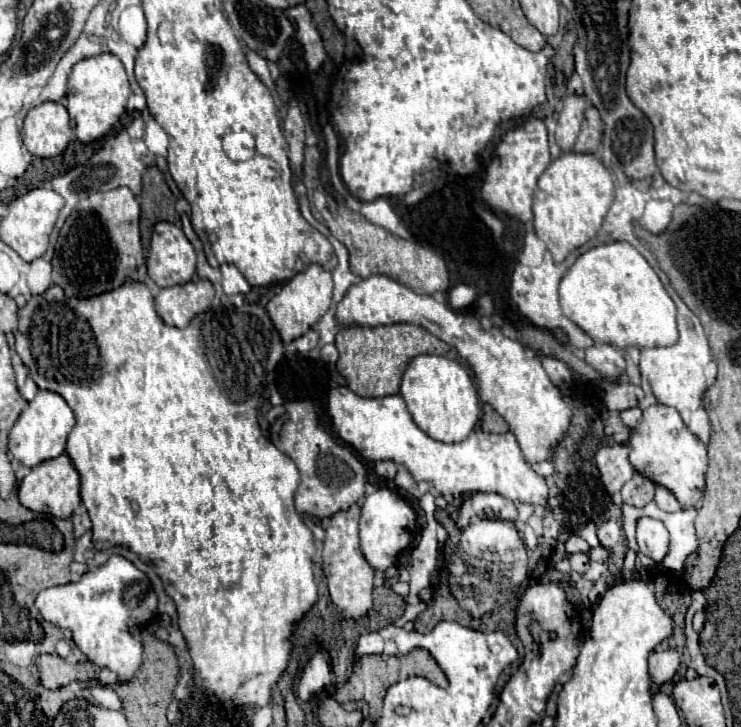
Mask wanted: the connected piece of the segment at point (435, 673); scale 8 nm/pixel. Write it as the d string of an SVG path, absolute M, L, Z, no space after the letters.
M415 649L415 651L407 653L407 655L403 655L401 657L401 673L403 675L425 677L425 679L429 679L431 683L435 683L439 687L447 687L447 683L449 683L445 673L437 665L437 661L425 649Z

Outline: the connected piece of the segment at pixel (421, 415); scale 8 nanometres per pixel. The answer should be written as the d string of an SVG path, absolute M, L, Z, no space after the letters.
M417 355L403 373L399 395L407 403L407 411L417 427L441 443L463 441L481 417L481 401L469 373L457 361L447 357Z

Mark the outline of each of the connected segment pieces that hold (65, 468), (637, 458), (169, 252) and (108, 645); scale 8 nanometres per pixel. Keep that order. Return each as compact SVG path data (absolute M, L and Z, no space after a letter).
M63 453L59 457L47 459L47 461L39 463L37 467L33 467L19 483L19 501L21 501L21 505L25 505L31 511L49 513L49 515L55 515L61 519L71 517L75 507L81 505L81 495L79 495L79 473L77 473L75 465L71 463L69 455Z
M651 405L643 411L643 417L635 429L631 429L625 445L629 451L629 463L653 483L669 489L683 507L693 507L701 497L707 471L707 449L689 433L679 413L667 405Z
M157 223L151 235L147 271L157 287L189 283L195 277L195 249L173 223Z
M113 555L113 557L109 557L109 561L105 565L97 567L95 571L87 571L75 583L43 589L37 595L35 605L45 621L49 621L61 629L69 629L73 633L75 645L89 657L91 663L95 663L97 667L111 669L117 675L119 683L129 683L133 679L135 671L139 669L139 665L143 661L143 645L139 641L135 641L135 637L129 633L129 629L133 625L147 623L157 613L157 597L155 597L155 591L153 591L149 579L131 561L127 561L121 555Z

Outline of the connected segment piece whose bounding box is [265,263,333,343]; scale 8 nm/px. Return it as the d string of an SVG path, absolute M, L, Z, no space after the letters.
M309 265L309 269L305 269L303 273L297 273L293 279L289 279L281 293L275 295L269 303L267 303L267 311L269 317L273 319L273 325L277 327L277 333L281 335L281 339L285 339L285 343L291 343L293 339L305 335L305 331L309 331L329 309L331 305L331 295L333 295L333 279L331 273L323 271L321 265Z

